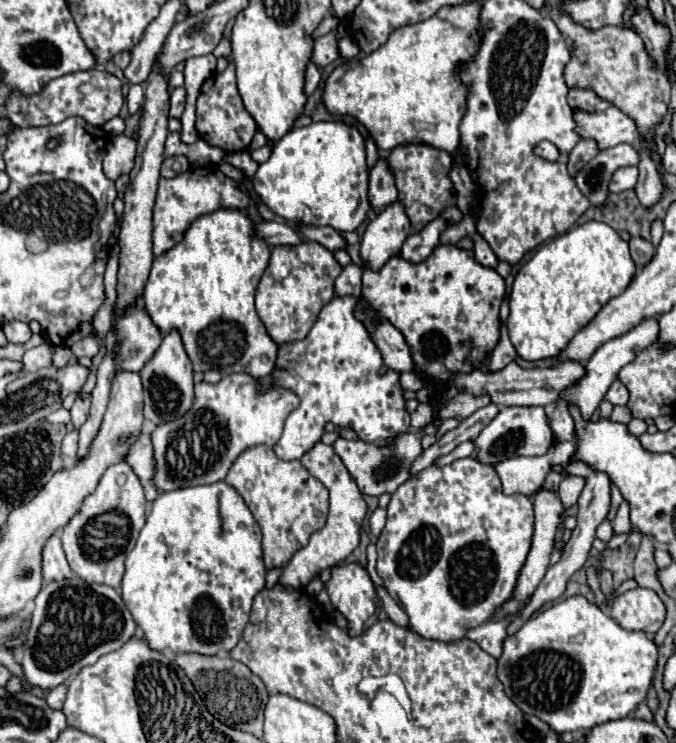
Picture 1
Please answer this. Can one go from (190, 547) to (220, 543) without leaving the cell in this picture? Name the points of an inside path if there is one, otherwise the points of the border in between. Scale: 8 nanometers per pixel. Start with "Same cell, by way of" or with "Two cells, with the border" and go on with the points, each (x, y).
Same cell, by way of (205, 541)

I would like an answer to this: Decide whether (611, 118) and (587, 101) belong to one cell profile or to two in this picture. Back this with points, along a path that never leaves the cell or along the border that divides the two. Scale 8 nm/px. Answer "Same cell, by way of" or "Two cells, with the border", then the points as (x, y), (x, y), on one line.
Two cells, with the border (574, 111), (582, 110), (590, 113), (601, 113), (607, 110), (607, 108), (610, 108), (612, 105)

